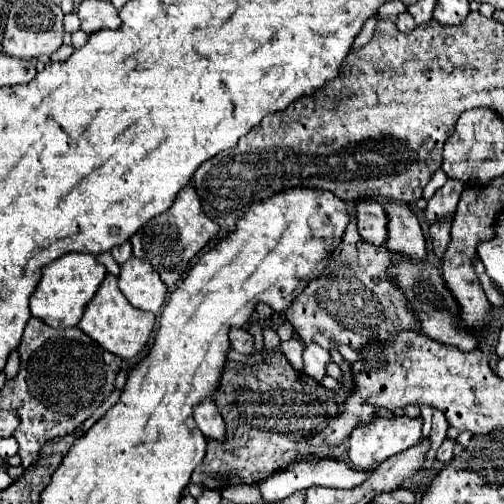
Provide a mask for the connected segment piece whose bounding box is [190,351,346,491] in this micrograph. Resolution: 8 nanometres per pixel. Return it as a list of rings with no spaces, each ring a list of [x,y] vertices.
[[[272,351],[264,357],[262,363],[246,365],[246,363],[232,363],[228,361],[226,367],[222,369],[222,385],[214,393],[214,403],[224,417],[226,423],[226,439],[224,441],[214,441],[208,437],[208,447],[206,447],[206,457],[202,463],[194,469],[190,483],[198,483],[208,489],[222,491],[232,485],[254,485],[264,481],[266,477],[274,475],[278,469],[284,469],[292,463],[302,461],[304,457],[334,457],[334,459],[346,459],[346,445],[342,447],[312,447],[306,445],[306,441],[322,429],[322,425],[338,415],[338,405],[332,397],[332,393],[308,377],[304,371],[296,371],[288,359],[280,351]]]

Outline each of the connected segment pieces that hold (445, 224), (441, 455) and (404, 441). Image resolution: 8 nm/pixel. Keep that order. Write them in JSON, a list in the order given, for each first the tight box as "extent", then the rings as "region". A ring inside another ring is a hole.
[{"extent":[430,219,450,259],"region":[[[446,219],[446,221],[442,221],[442,223],[430,225],[430,239],[432,239],[434,253],[442,259],[448,243],[450,243],[450,221]]]},{"extent":[436,439,456,463],"region":[[[444,439],[444,443],[438,447],[438,451],[436,451],[436,459],[440,461],[440,463],[448,463],[450,459],[452,459],[452,451],[454,451],[454,445],[456,445],[456,441],[450,441],[450,439]]]},{"extent":[348,417,422,471],"region":[[[378,417],[374,419],[374,423],[366,425],[366,427],[358,427],[358,431],[354,431],[354,435],[350,435],[348,439],[348,459],[352,463],[352,467],[358,467],[358,471],[368,471],[374,463],[382,463],[388,457],[406,451],[408,447],[412,447],[414,443],[420,441],[420,431],[422,431],[422,417],[412,419],[412,417],[394,417],[394,419],[384,419]]]}]

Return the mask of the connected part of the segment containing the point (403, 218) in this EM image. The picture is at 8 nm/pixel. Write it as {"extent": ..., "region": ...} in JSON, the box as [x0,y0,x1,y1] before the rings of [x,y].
{"extent":[382,201,426,259],"region":[[[384,201],[382,205],[386,209],[386,219],[388,219],[386,247],[390,251],[402,251],[402,255],[414,255],[422,259],[422,255],[426,255],[426,239],[422,235],[414,211],[408,205],[394,201]]]}

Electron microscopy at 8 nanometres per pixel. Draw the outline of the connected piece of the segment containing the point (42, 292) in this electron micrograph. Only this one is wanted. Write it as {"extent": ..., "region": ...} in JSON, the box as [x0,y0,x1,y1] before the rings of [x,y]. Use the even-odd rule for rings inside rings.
{"extent":[30,253,106,329],"region":[[[70,253],[70,255],[64,255],[62,259],[52,261],[50,265],[46,265],[42,269],[40,283],[30,297],[32,317],[40,319],[42,323],[46,323],[54,329],[74,327],[82,319],[82,313],[84,313],[88,301],[98,291],[104,275],[106,275],[106,269],[96,261],[94,255]]]}

